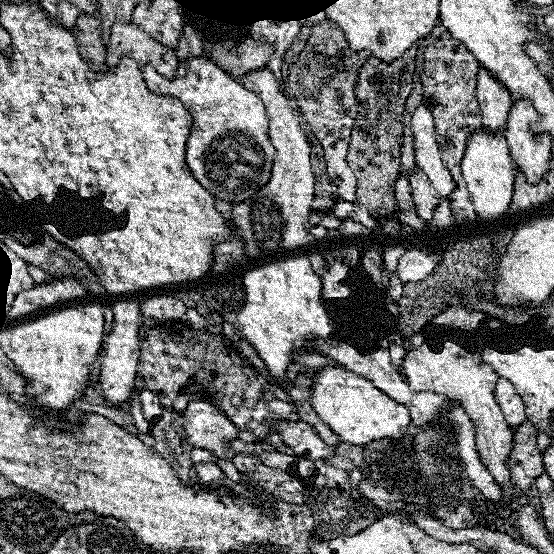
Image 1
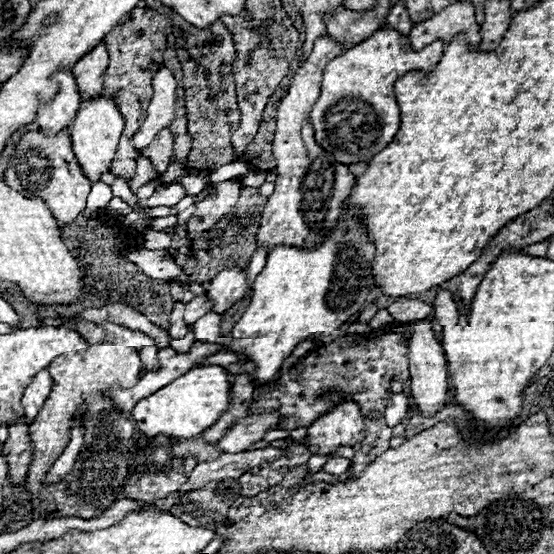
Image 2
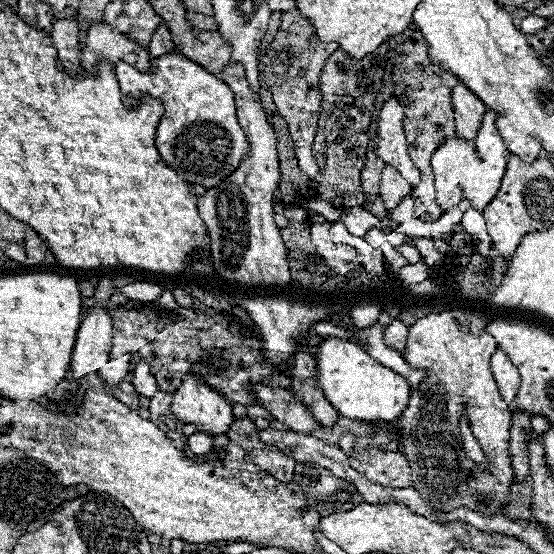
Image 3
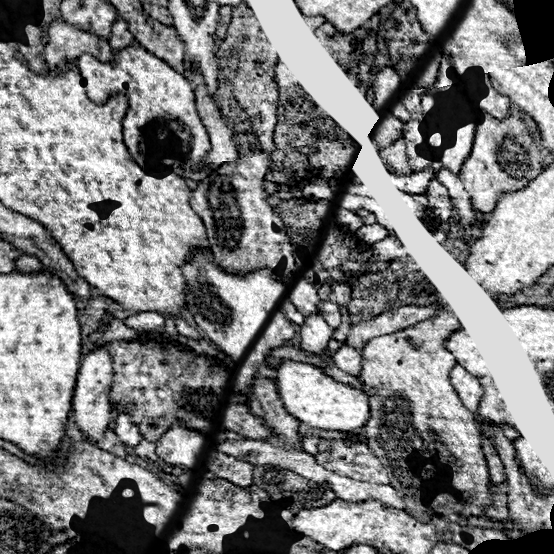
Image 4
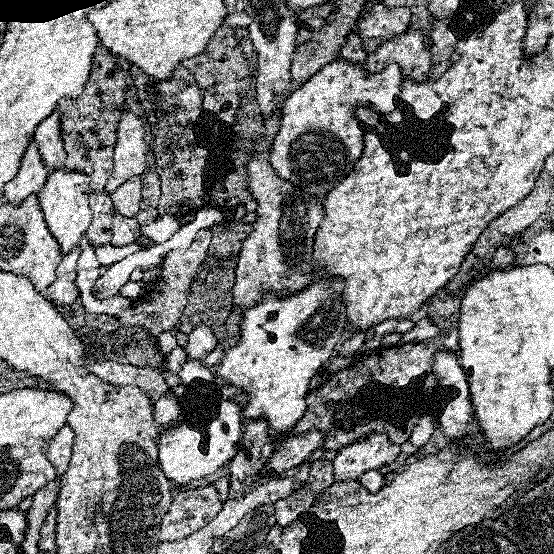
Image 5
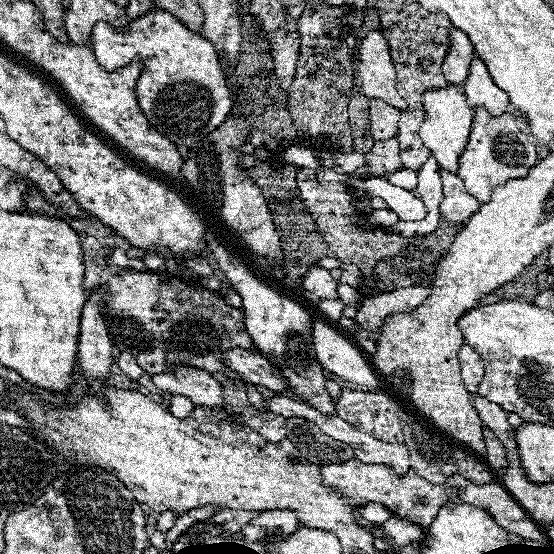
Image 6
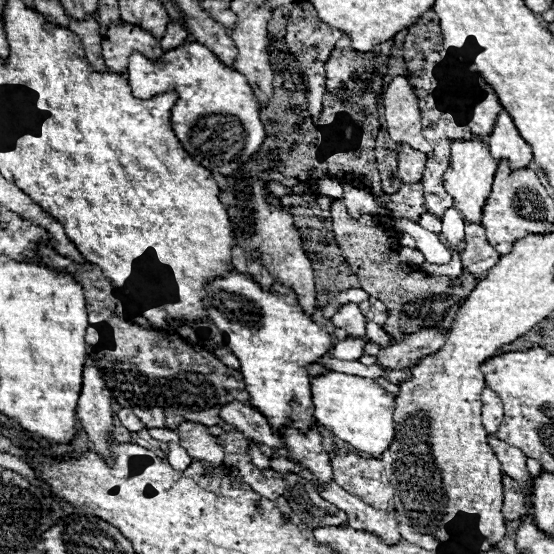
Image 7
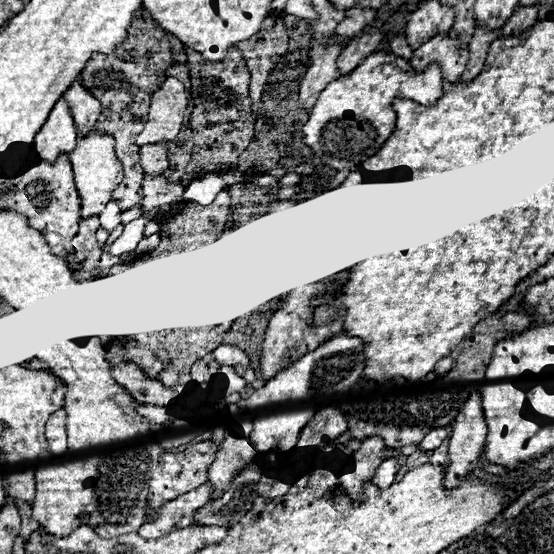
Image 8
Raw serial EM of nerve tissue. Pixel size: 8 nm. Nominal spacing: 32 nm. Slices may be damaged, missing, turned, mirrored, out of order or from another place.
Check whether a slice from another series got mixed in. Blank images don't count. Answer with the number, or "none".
none

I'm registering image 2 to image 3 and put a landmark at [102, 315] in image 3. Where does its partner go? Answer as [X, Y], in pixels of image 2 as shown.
[420, 339]

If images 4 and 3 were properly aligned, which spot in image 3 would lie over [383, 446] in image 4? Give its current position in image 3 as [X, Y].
[413, 443]

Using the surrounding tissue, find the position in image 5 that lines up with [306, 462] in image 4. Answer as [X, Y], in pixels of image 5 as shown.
[229, 510]

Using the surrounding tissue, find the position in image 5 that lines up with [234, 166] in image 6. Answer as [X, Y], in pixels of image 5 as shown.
[269, 219]

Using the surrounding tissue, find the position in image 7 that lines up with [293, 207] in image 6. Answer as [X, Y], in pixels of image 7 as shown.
[326, 236]

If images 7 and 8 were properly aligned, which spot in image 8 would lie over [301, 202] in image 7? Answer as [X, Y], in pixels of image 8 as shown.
[260, 190]

